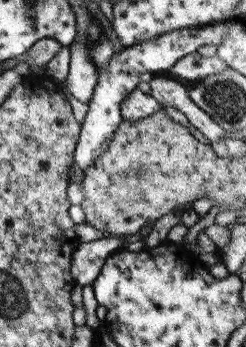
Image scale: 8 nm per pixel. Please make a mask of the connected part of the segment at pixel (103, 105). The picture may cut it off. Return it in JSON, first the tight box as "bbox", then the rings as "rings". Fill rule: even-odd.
{"bbox":[73,21,230,170],"rings":[[[230,21],[211,22],[210,24],[193,25],[184,29],[177,29],[165,35],[159,35],[154,39],[125,47],[118,54],[114,54],[106,70],[98,68],[99,78],[93,93],[92,100],[87,105],[89,111],[86,119],[81,122],[81,133],[78,138],[78,145],[74,150],[73,162],[78,164],[80,170],[90,168],[90,164],[98,160],[108,148],[110,138],[123,121],[121,117],[121,106],[128,94],[136,89],[138,85],[138,75],[140,73],[162,73],[168,71],[171,65],[175,64],[181,57],[197,51],[202,45],[219,46],[223,35],[227,32]]]}

